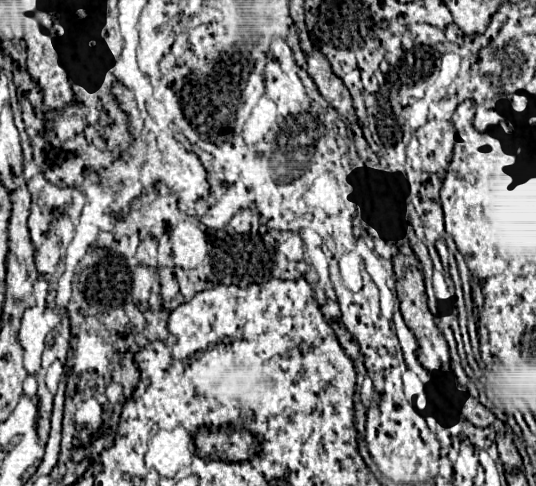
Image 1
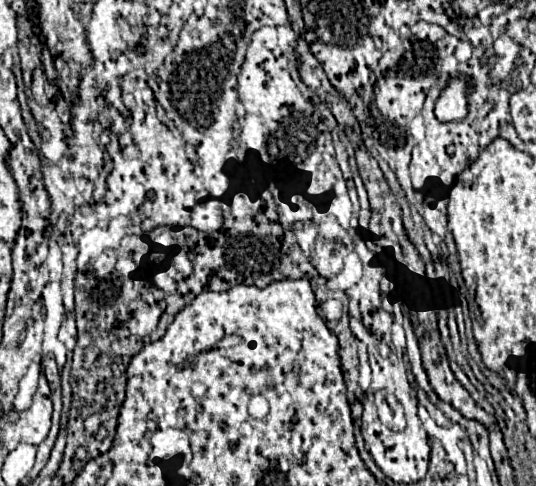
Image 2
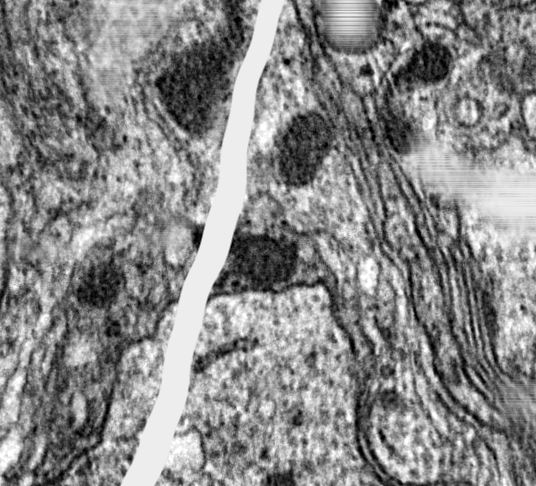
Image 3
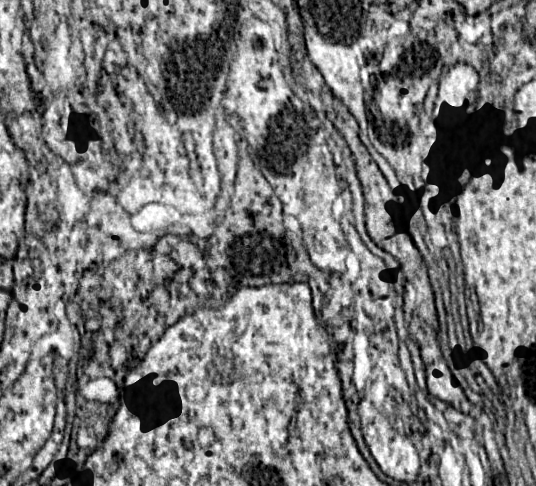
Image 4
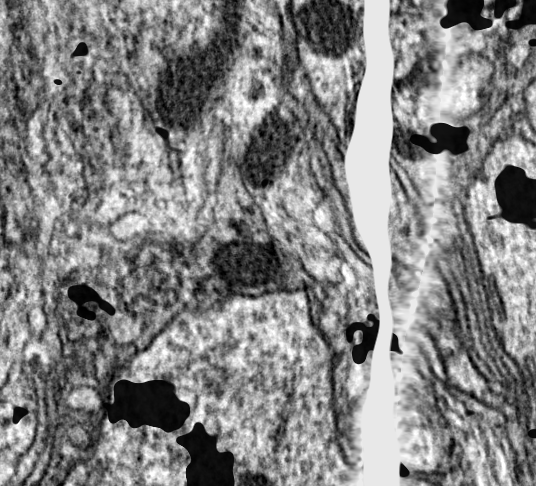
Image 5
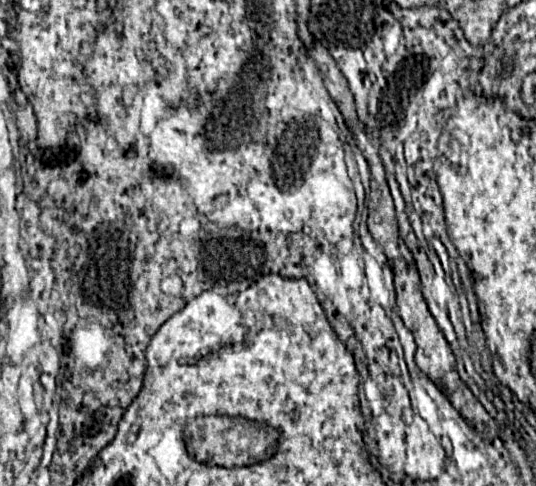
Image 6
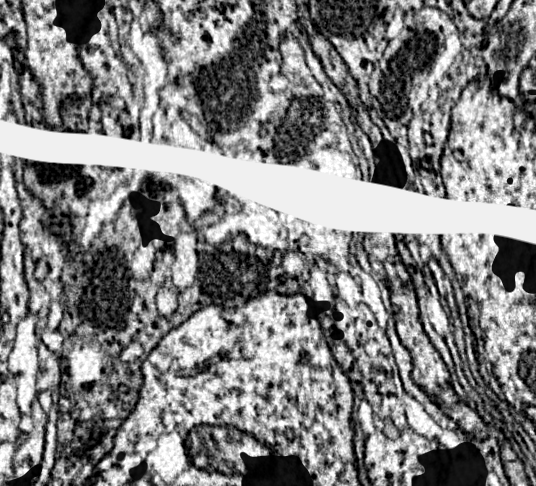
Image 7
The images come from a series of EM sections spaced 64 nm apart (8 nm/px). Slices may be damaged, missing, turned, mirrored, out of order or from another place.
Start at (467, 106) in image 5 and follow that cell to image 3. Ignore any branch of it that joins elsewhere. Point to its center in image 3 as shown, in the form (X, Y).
(469, 112)

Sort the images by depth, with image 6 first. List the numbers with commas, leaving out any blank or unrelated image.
6, 7, 1, 3, 2, 5, 4

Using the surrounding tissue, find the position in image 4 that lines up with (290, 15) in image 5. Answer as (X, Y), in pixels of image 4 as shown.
(296, 6)

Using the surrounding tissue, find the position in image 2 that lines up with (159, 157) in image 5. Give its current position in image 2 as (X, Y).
(175, 148)

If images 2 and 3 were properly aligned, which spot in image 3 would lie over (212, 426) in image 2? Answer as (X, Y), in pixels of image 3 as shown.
(222, 429)

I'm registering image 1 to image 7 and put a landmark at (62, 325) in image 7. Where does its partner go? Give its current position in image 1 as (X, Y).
(66, 305)

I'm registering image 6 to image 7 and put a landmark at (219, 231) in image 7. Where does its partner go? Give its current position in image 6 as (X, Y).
(222, 217)

